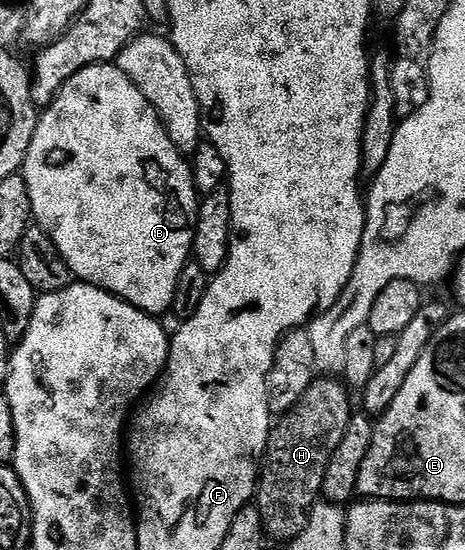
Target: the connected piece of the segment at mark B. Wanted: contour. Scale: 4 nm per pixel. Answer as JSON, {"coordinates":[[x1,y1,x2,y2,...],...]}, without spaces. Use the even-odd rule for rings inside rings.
{"coordinates":[[116,63,89,64,83,70,79,70,75,78,66,82,53,103,40,113,37,129,31,138,31,146,27,150,23,175,27,182,36,227,43,229,51,238,51,242,55,242,59,254,63,254,67,262,70,273,80,283,90,284,110,292,112,296,117,296,123,302,143,310,148,316,160,318,163,313,172,309,179,274,191,260,199,193,193,181,193,170,186,153,180,152,171,142,171,138,167,138,167,130,161,125,161,119,155,114,151,102,143,98,139,86,135,86,131,78,127,78,127,74,123,74,123,70,117,68]]}

